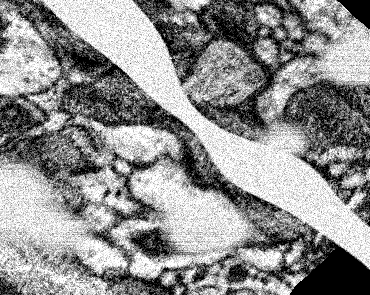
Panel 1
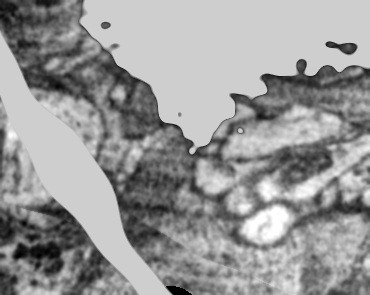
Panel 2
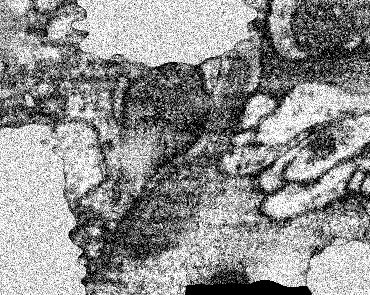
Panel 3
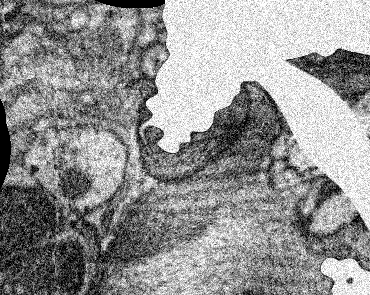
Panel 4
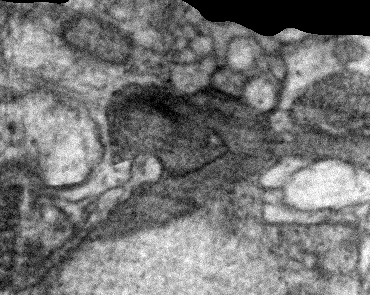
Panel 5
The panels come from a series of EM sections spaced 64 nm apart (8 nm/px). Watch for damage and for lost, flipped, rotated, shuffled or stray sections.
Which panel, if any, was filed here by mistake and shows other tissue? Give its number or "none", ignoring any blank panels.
none

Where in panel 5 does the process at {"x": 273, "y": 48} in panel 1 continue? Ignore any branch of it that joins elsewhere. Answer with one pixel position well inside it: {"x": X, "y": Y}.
{"x": 263, "y": 95}

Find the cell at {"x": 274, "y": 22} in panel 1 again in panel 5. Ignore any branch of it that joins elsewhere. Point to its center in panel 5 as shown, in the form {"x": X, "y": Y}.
{"x": 243, "y": 53}

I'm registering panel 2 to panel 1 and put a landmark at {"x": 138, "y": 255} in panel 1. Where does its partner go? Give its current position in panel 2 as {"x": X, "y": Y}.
{"x": 280, "y": 204}

